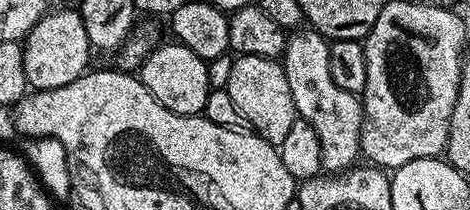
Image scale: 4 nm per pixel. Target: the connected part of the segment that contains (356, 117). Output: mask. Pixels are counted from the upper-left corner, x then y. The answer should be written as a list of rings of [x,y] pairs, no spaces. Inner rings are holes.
[[[299,27],[287,36],[286,50],[281,55],[282,70],[284,75],[288,75],[288,87],[292,91],[292,103],[296,103],[296,111],[301,120],[307,121],[316,131],[317,138],[320,139],[320,151],[322,152],[322,167],[327,174],[337,175],[345,170],[355,168],[362,152],[360,143],[360,131],[362,130],[362,102],[357,96],[348,91],[340,91],[336,83],[332,80],[332,71],[328,68],[328,51],[330,42],[322,37],[315,29],[309,27]]]

